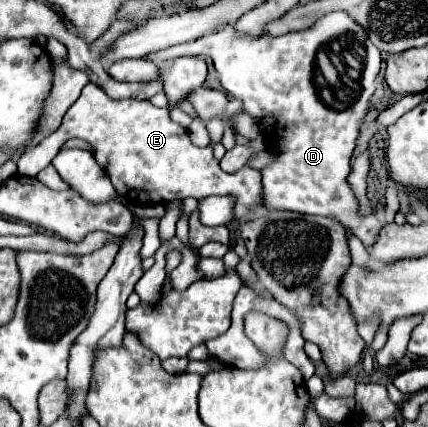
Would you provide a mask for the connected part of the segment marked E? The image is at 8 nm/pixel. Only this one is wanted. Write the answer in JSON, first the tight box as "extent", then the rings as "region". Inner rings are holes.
{"extent":[18,83,262,219],"region":[[[88,83],[82,95],[66,111],[62,125],[48,135],[36,147],[30,147],[18,159],[18,173],[34,177],[44,169],[50,159],[58,153],[64,141],[80,137],[90,141],[98,165],[112,177],[112,185],[134,199],[150,199],[154,203],[172,199],[202,199],[210,195],[234,195],[236,197],[236,219],[242,219],[248,211],[262,205],[262,183],[260,171],[242,167],[238,173],[228,175],[220,169],[212,155],[212,147],[194,147],[188,133],[174,123],[168,109],[150,105],[148,101],[136,99],[110,99],[98,85]]]}

